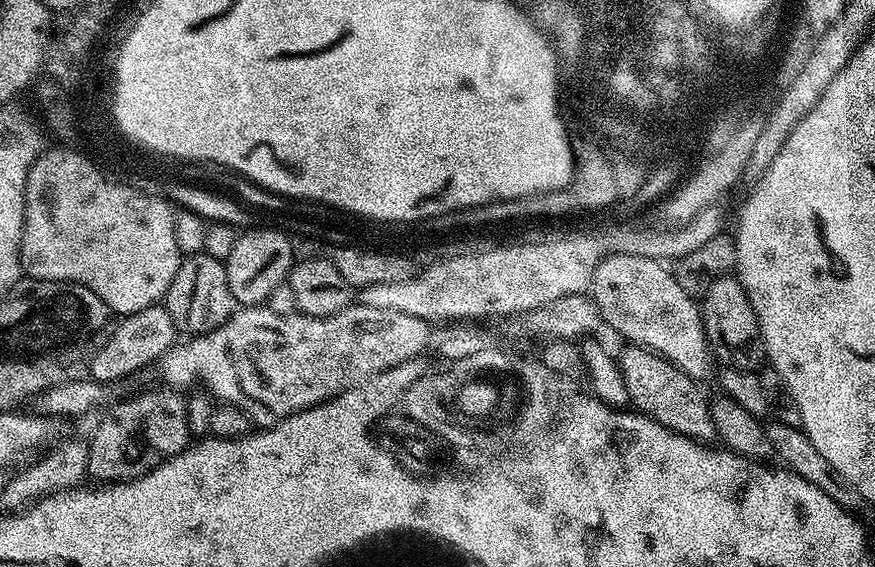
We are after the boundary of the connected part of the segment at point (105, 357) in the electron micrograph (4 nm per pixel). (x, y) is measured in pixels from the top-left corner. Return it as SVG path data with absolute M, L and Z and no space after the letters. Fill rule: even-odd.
M153 306L146 310L138 310L134 314L123 317L113 327L110 338L92 355L90 376L101 384L111 385L112 380L124 380L127 376L144 368L147 364L155 365L160 357L177 343L178 329L171 320L164 306Z

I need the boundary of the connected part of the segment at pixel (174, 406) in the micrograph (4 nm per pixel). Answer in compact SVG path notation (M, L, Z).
M171 386L140 392L116 404L96 424L88 440L88 473L96 482L137 480L162 462L174 458L190 443L186 399Z

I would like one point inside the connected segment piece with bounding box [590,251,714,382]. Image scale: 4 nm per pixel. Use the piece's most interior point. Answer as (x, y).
(641, 299)

